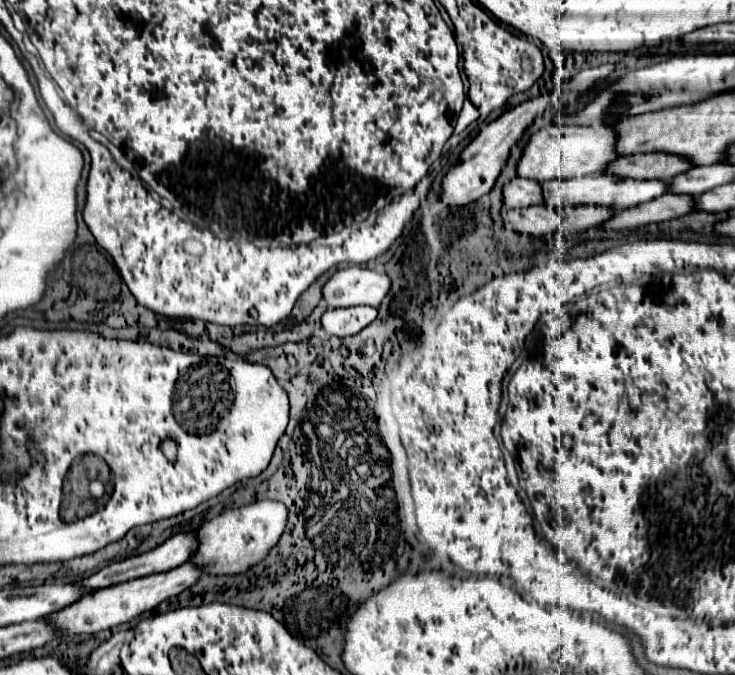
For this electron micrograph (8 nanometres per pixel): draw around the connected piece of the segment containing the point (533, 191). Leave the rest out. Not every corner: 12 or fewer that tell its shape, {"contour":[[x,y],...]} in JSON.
{"contour":[[514,177],[502,189],[508,209],[538,205],[540,183]]}

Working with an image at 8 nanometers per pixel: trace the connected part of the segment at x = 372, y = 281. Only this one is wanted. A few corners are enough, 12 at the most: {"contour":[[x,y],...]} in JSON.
{"contour":[[338,269],[322,287],[328,307],[378,307],[390,277]]}

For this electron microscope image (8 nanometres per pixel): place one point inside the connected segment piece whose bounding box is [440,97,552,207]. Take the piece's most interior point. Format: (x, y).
(475, 173)

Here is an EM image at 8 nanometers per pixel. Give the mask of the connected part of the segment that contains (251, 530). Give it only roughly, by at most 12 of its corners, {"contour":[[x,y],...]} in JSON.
{"contour":[[256,501],[202,523],[188,559],[238,575],[278,543],[288,509]]}

